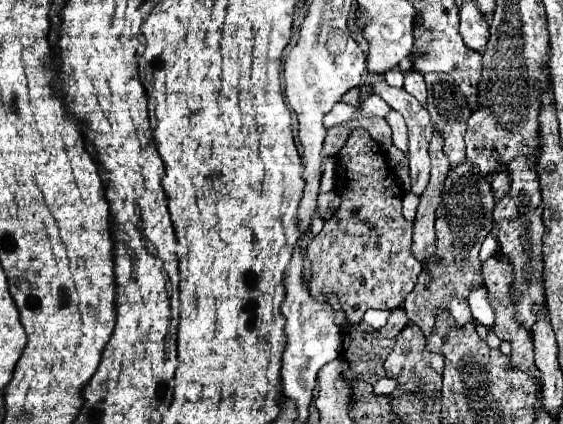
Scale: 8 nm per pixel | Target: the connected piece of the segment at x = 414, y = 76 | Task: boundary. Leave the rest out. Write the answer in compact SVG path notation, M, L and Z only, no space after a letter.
M406 72L404 74L404 88L408 92L414 92L414 98L418 98L418 102L422 106L426 106L426 84L424 84L424 76L418 72Z

